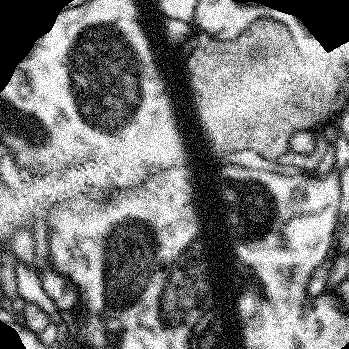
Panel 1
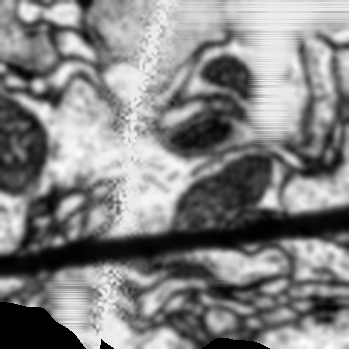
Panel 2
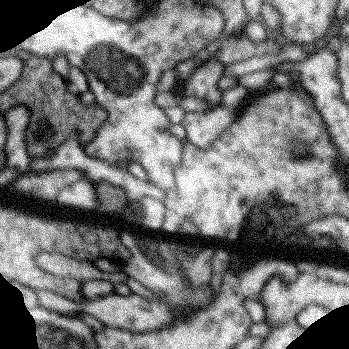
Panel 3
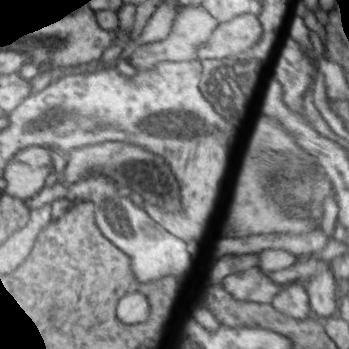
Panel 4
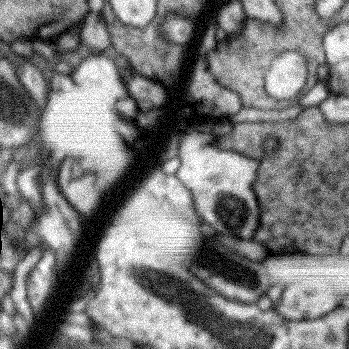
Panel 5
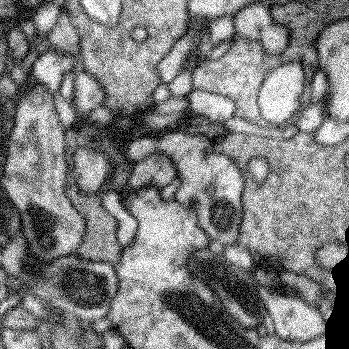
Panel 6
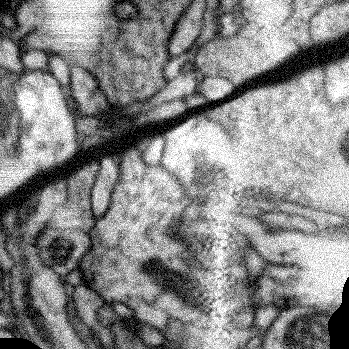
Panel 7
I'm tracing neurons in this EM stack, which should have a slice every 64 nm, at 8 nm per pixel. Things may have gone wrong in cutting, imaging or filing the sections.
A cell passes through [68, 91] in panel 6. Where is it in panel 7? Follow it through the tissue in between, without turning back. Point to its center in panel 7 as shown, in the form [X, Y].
[59, 67]

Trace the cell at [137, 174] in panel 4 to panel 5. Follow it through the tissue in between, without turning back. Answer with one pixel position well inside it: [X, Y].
[229, 274]

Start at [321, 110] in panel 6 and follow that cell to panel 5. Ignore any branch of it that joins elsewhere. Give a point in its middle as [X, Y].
[322, 92]

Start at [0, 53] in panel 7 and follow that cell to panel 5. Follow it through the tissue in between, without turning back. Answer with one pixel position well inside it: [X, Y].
[42, 48]

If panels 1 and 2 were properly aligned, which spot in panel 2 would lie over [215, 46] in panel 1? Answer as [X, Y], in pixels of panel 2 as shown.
[111, 6]

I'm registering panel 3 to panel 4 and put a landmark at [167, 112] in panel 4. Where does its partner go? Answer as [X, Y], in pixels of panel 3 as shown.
[248, 268]

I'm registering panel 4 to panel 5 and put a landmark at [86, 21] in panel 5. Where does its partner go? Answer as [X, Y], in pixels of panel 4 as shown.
[347, 334]

